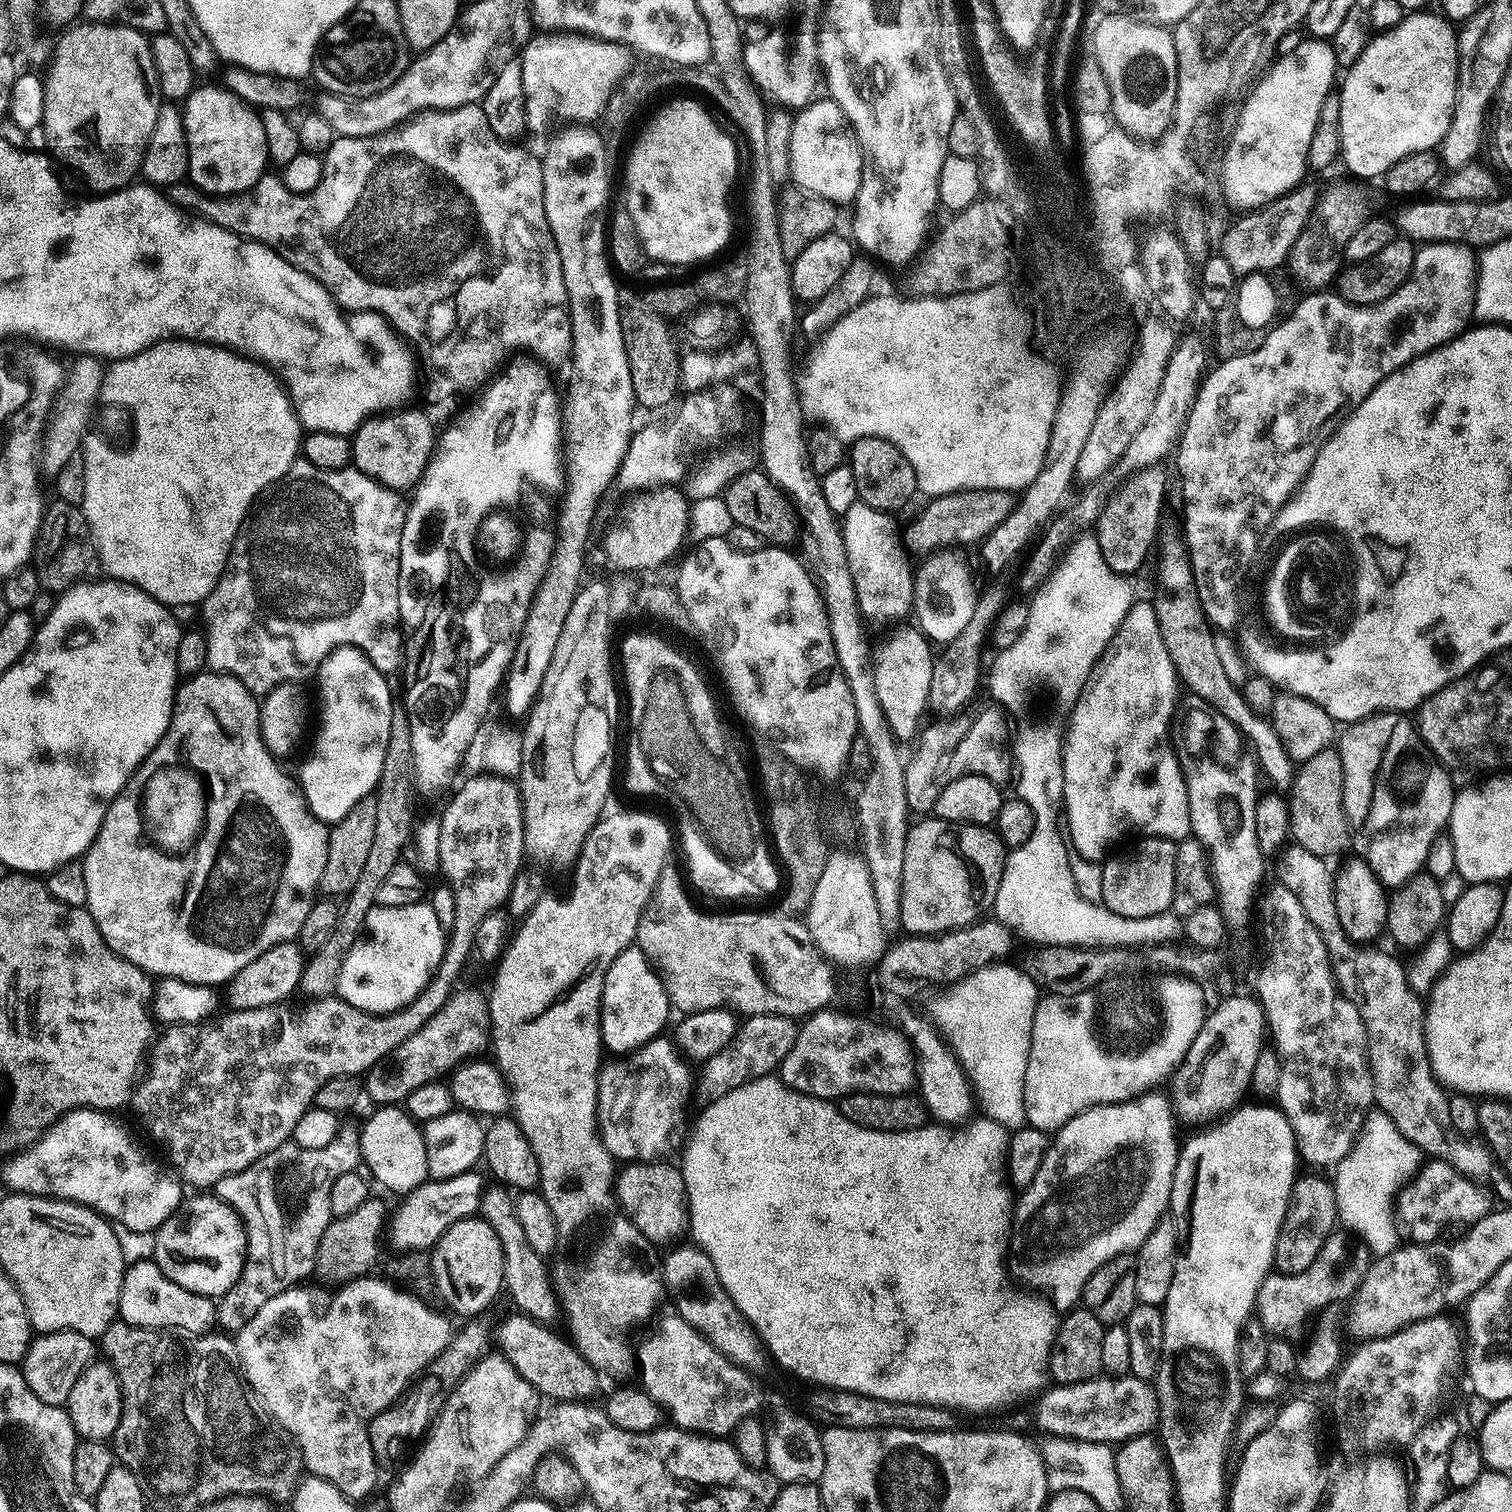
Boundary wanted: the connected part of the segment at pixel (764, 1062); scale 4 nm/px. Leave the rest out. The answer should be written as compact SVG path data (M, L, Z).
M756 1015L747 1017L737 1029L735 1038L731 1040L718 1054L714 1054L703 1063L702 1084L709 1097L724 1096L731 1089L738 1088L751 1080L775 1071L786 1054L793 1048L797 1040L799 1025L793 1017L784 1015Z

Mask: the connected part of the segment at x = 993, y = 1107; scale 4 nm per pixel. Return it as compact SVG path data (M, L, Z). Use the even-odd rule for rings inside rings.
M989 966L980 968L977 972L971 972L964 980L952 985L939 997L940 1000L932 1008L930 1013L931 1019L940 1029L945 1040L952 1045L952 1051L956 1053L960 1064L964 1067L964 1072L968 1075L968 1082L974 1089L975 1099L984 1107L983 1115L987 1119L998 1122L1003 1128L1015 1130L1025 1127L1028 1115L1026 1114L1026 1106L1024 1105L1024 1079L1026 1078L1026 1070L1028 1069L1028 1055L1030 1054L1030 1046L1032 1045L1032 1023L1034 1022L1034 1012L1036 1010L1036 1002L1038 999L1038 988L1031 976L1023 967L1020 968L1004 968L1008 966Z

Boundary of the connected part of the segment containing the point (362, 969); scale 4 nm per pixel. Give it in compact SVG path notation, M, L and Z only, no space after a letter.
M417 902L389 908L375 906L366 914L363 933L345 955L338 974L335 995L363 1012L383 1014L405 1008L436 973L437 966L442 962L445 943L446 929L438 922L431 903Z

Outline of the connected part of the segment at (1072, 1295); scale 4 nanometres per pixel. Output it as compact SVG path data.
M1147 1090L1140 1096L1135 1096L1132 1100L1123 1100L1117 1104L1099 1104L1093 1108L1087 1108L1085 1112L1079 1112L1074 1118L1070 1118L1070 1122L1066 1122L1062 1127L1057 1128L1051 1137L1046 1154L1042 1158L1042 1166L1038 1166L1038 1174L1034 1174L1034 1178L1019 1193L1020 1197L1015 1197L1014 1207L1010 1213L1011 1255L1006 1260L1007 1271L1013 1281L1015 1281L1014 1279L1021 1280L1028 1287L1025 1289L1047 1298L1051 1307L1057 1313L1064 1314L1077 1307L1081 1303L1086 1282L1090 1282L1094 1270L1098 1270L1114 1258L1132 1254L1139 1250L1142 1242L1146 1242L1146 1238L1154 1230L1156 1223L1165 1219L1166 1213L1169 1211L1168 1203L1172 1193L1176 1160L1180 1157L1178 1140L1176 1144L1176 1124L1178 1125L1178 1120L1174 1115L1171 1099L1165 1093L1163 1096L1158 1091L1160 1090Z

